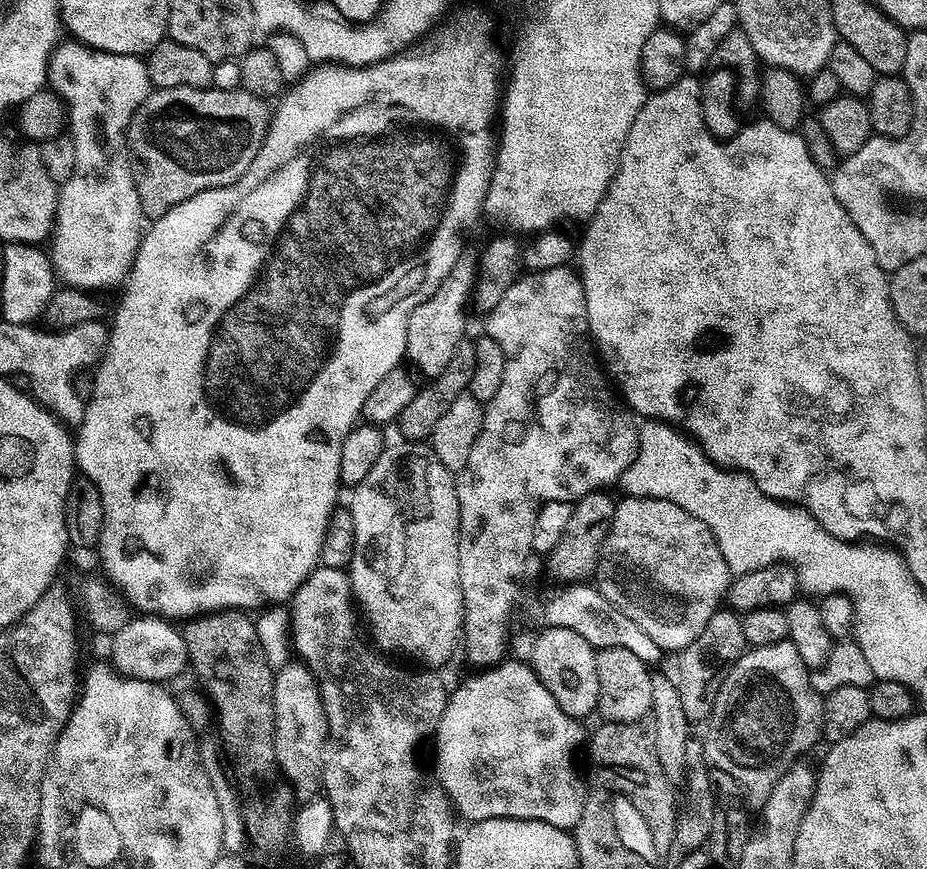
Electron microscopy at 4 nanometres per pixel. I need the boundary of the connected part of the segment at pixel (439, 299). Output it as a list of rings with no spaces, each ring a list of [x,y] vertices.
[[[461,258],[454,266],[454,270],[450,270],[448,277],[438,286],[438,290],[434,290],[434,294],[430,294],[430,298],[426,298],[426,302],[414,306],[406,326],[403,355],[406,357],[407,363],[409,360],[424,375],[424,378],[442,374],[442,370],[446,370],[450,358],[454,358],[458,342],[465,339],[464,306],[469,305],[474,283],[473,261]]]

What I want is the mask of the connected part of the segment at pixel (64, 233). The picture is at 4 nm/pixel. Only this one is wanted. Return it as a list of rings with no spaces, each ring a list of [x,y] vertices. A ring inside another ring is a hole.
[[[79,42],[57,43],[52,50],[52,56],[48,59],[48,84],[51,91],[57,92],[61,100],[64,101],[70,123],[70,135],[74,142],[75,161],[74,174],[67,183],[59,185],[59,200],[57,202],[56,219],[54,236],[56,240],[56,253],[51,253],[50,260],[54,265],[54,271],[65,285],[82,288],[85,290],[100,290],[96,288],[104,288],[107,284],[114,284],[127,277],[128,269],[131,268],[136,251],[140,248],[142,239],[142,224],[140,228],[140,220],[142,221],[142,213],[140,210],[140,199],[138,198],[138,190],[136,189],[136,177],[134,175],[134,164],[130,159],[128,150],[128,124],[132,121],[132,116],[138,110],[138,106],[142,106],[142,102],[146,102],[146,98],[153,92],[152,83],[150,82],[150,74],[148,73],[148,65],[139,56],[127,56],[126,54],[110,54],[109,52],[97,52],[93,48],[87,48]]]

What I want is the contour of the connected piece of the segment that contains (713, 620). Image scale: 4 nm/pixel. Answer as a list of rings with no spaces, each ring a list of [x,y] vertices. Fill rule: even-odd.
[[[721,610],[710,618],[710,622],[706,622],[702,634],[698,634],[698,638],[690,642],[690,646],[680,649],[680,665],[676,668],[674,683],[678,698],[682,698],[682,710],[686,710],[689,721],[707,721],[726,674],[748,647],[746,634],[742,634],[740,616],[732,610]]]

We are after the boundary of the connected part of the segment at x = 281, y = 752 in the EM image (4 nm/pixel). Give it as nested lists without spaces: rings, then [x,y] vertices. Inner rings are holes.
[[[288,662],[274,676],[274,750],[276,767],[292,785],[297,801],[309,802],[322,788],[320,753],[328,738],[328,723],[312,673],[298,662]]]

